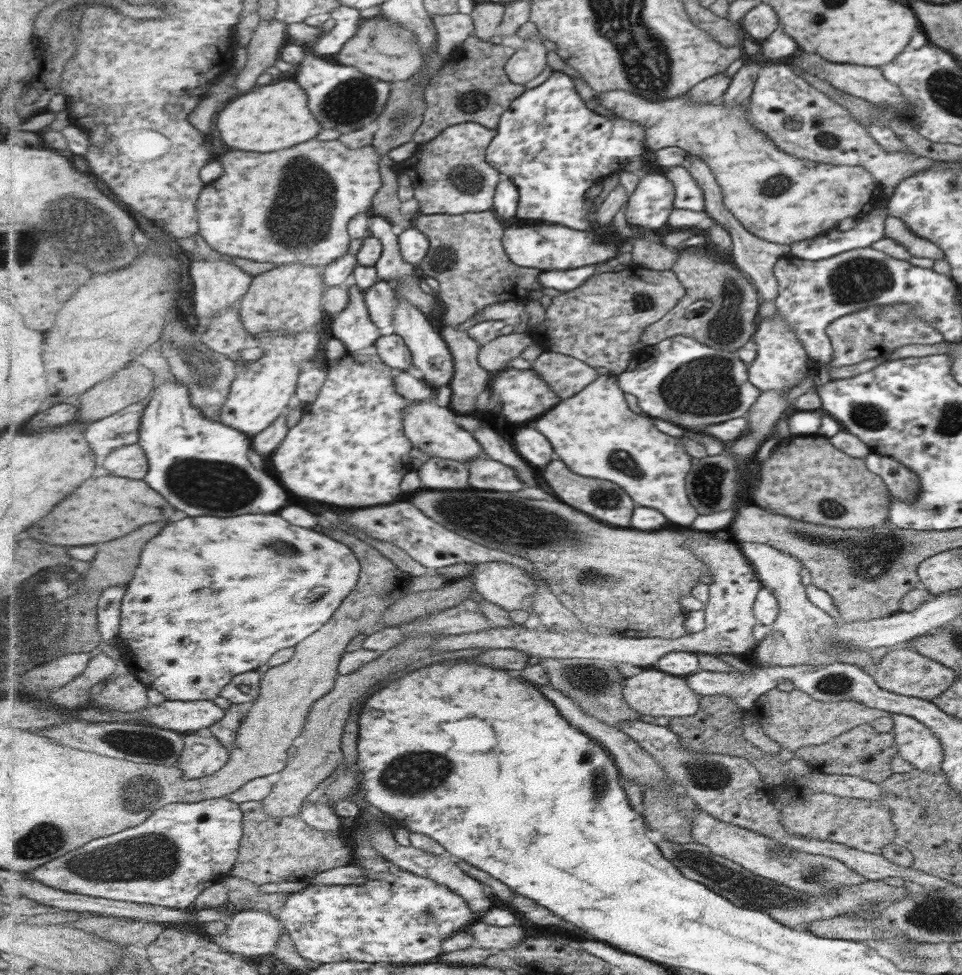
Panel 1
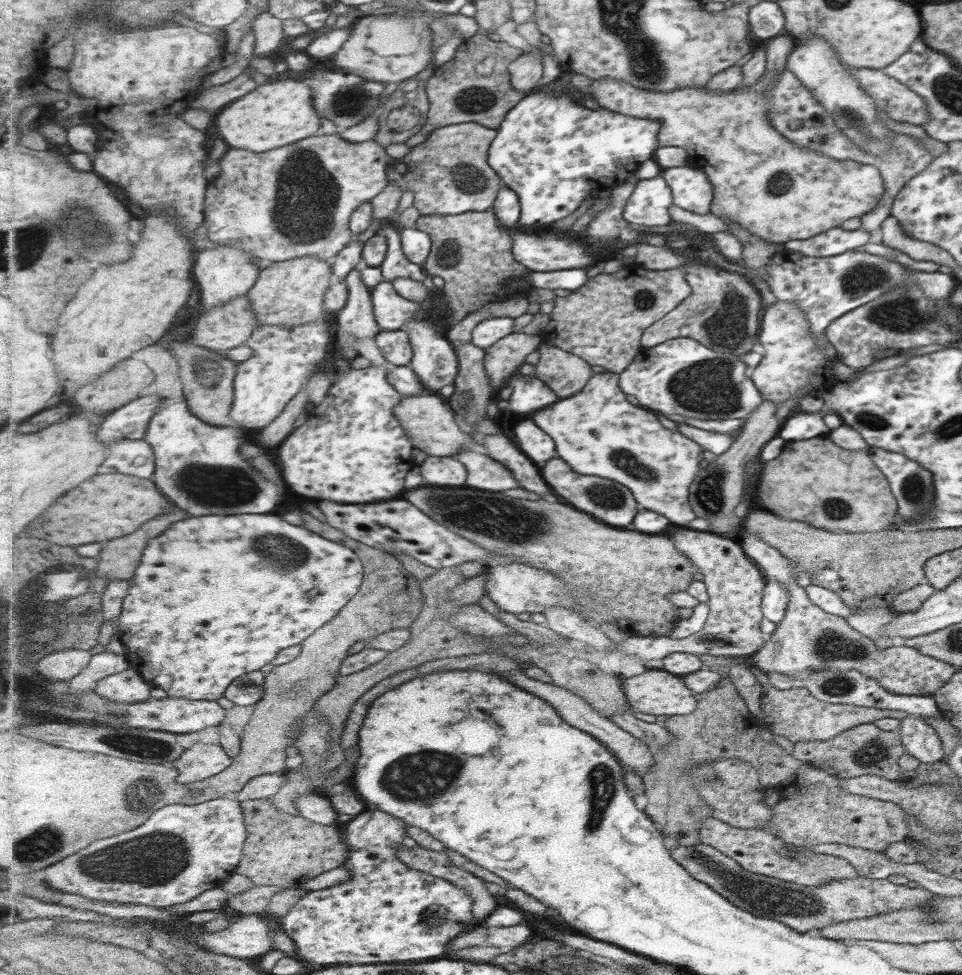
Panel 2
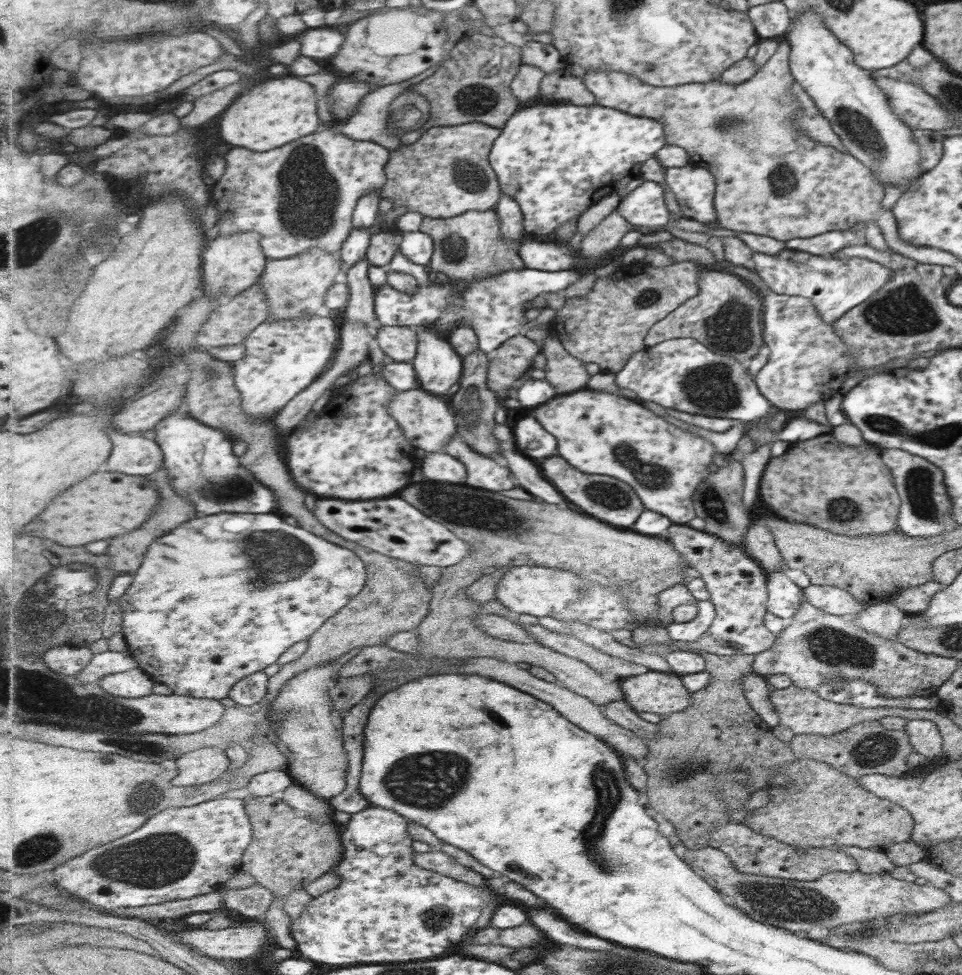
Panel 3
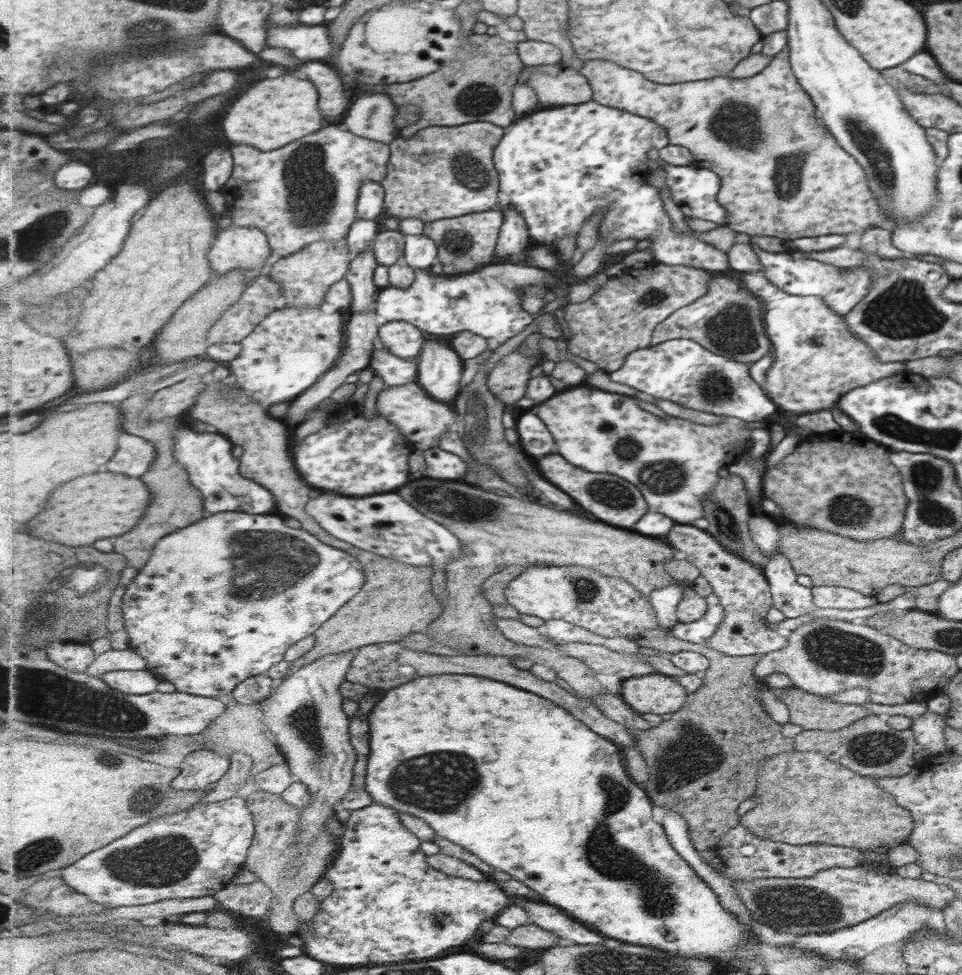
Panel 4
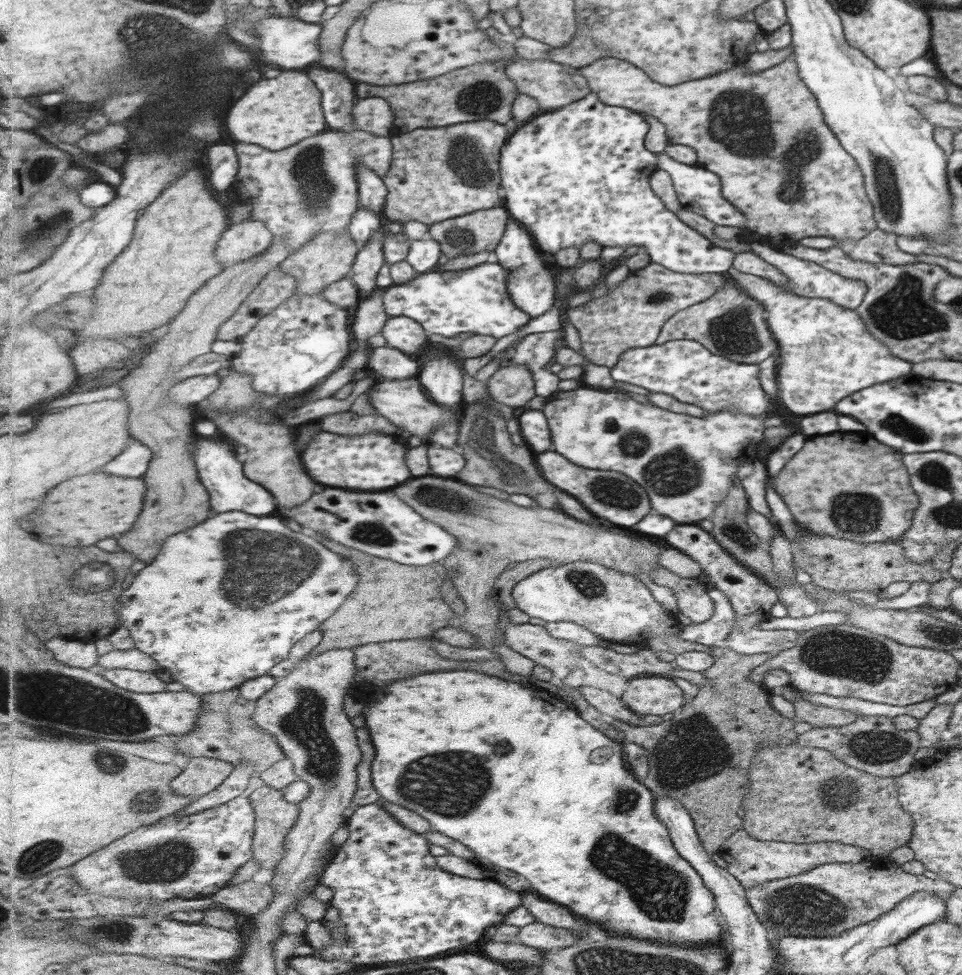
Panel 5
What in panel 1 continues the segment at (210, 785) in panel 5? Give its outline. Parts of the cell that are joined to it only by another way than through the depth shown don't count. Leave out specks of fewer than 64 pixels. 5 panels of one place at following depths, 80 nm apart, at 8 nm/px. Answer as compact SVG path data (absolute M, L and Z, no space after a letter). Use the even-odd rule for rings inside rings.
M185 734L186 745L177 764L187 780L209 777L229 762L228 749L217 737Z

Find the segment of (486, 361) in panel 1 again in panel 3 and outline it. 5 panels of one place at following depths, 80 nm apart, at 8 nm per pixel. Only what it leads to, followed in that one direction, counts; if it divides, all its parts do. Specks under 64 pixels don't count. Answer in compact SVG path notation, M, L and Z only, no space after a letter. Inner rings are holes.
M522 333L510 338L490 356L488 385L501 400L514 397L512 390L532 368L533 358L539 354L539 344Z

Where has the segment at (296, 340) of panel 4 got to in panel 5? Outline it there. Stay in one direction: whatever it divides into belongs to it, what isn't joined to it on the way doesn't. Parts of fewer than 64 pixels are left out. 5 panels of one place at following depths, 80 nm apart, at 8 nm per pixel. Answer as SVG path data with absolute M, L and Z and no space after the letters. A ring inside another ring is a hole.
M324 294L294 295L271 314L261 318L251 332L240 340L242 349L233 357L232 366L243 374L251 375L256 391L265 395L281 394L283 398L287 398L287 394L301 394L325 382L333 372L341 368L341 364L351 352L351 329L351 318L347 309L337 308Z

